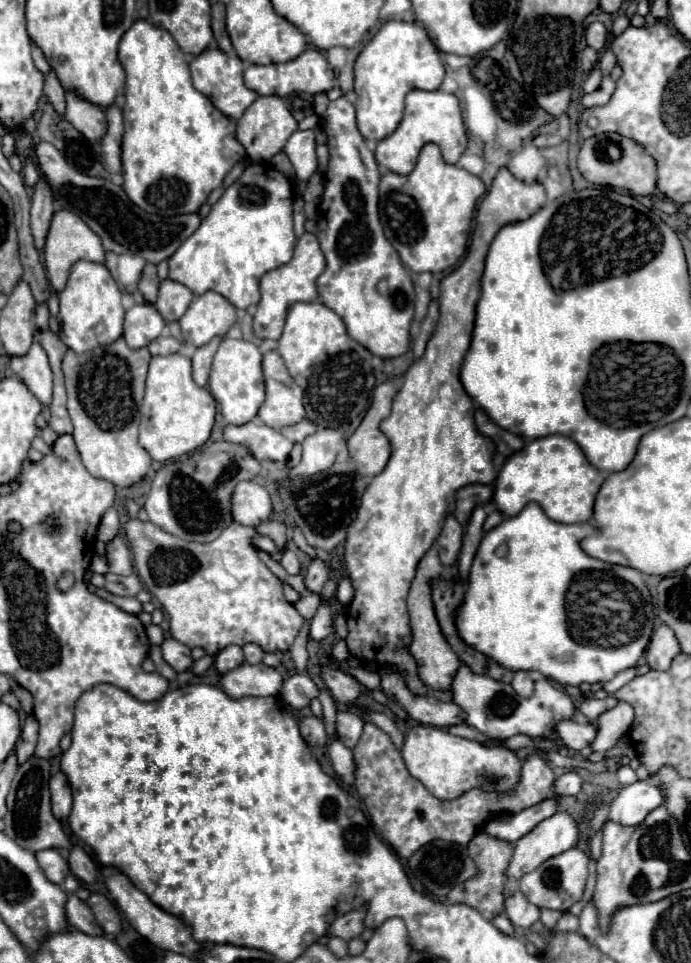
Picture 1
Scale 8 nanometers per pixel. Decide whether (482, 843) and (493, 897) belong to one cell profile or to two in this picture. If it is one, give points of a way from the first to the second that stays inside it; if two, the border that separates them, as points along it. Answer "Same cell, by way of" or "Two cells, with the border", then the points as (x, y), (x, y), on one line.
Same cell, by way of (487, 851)

